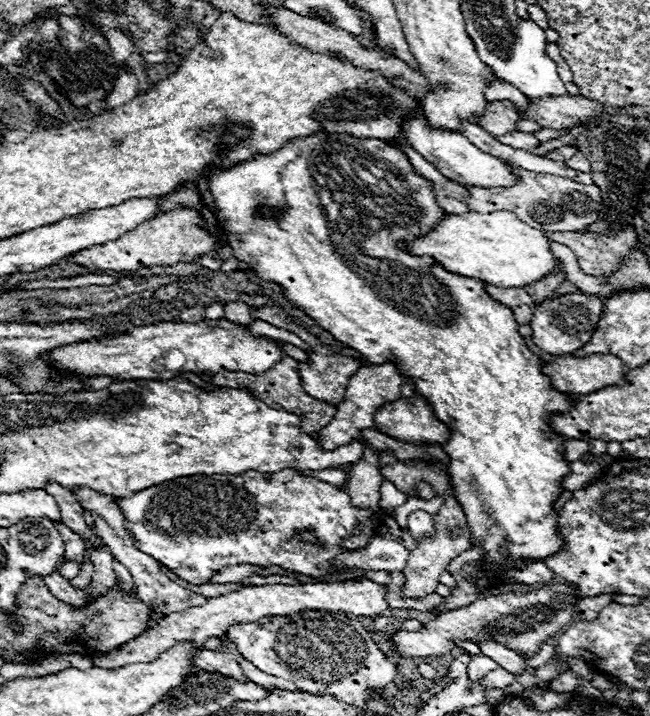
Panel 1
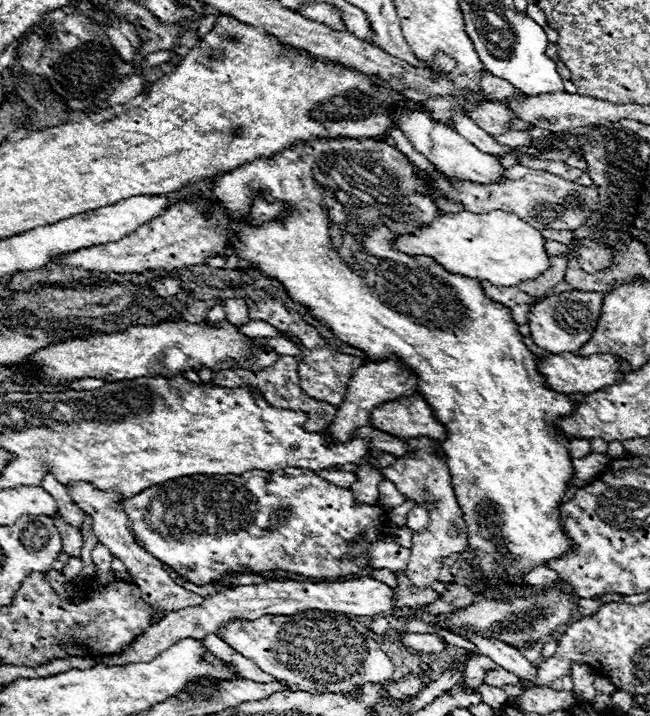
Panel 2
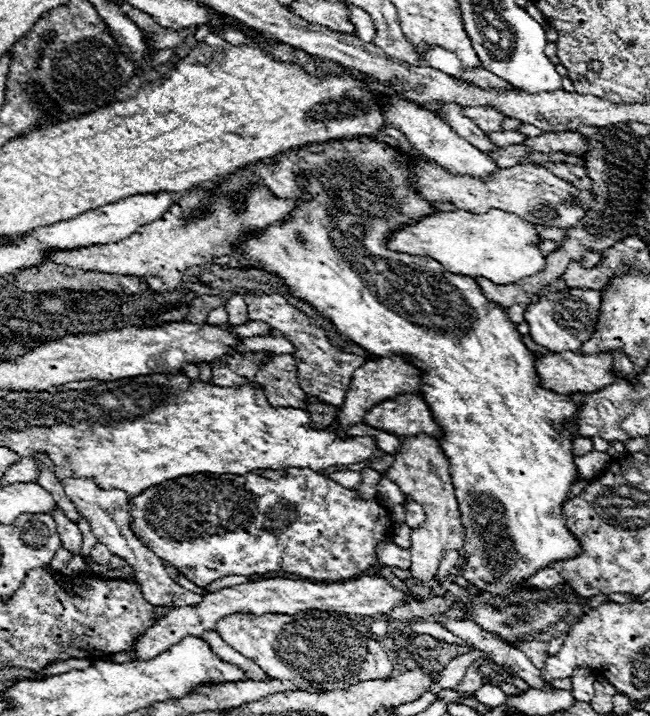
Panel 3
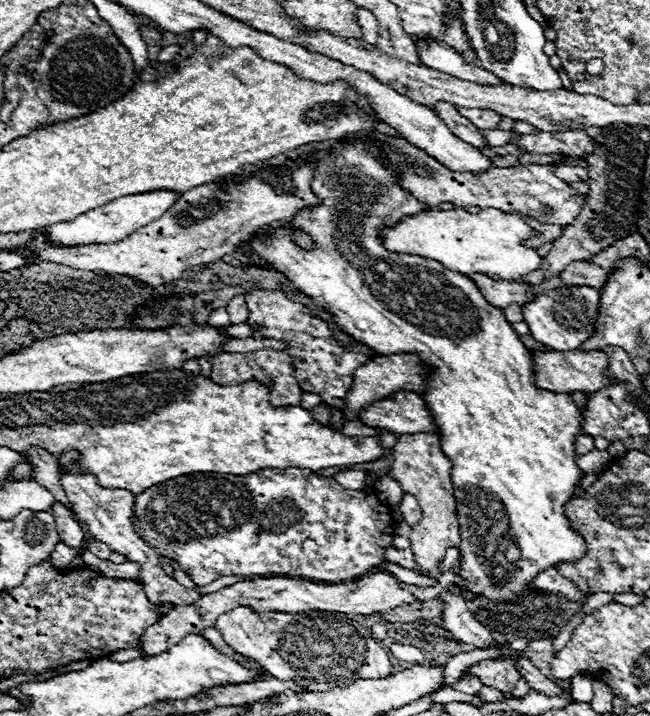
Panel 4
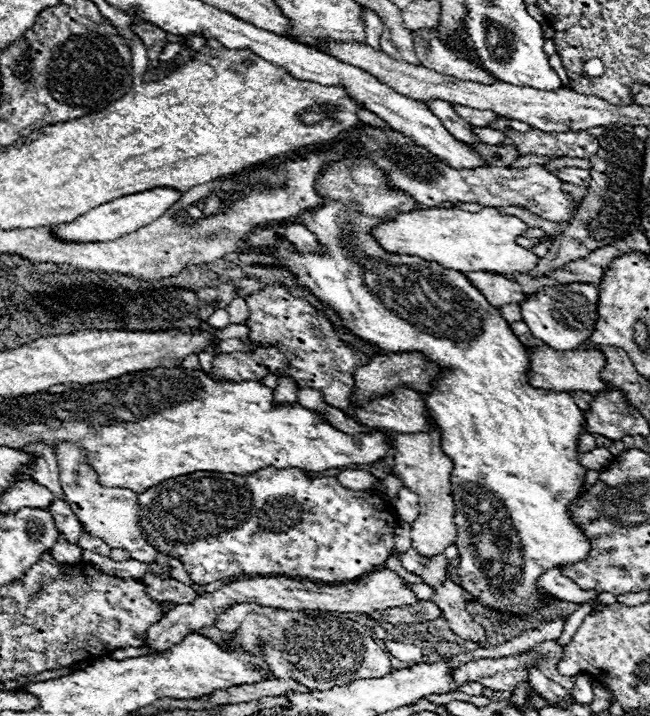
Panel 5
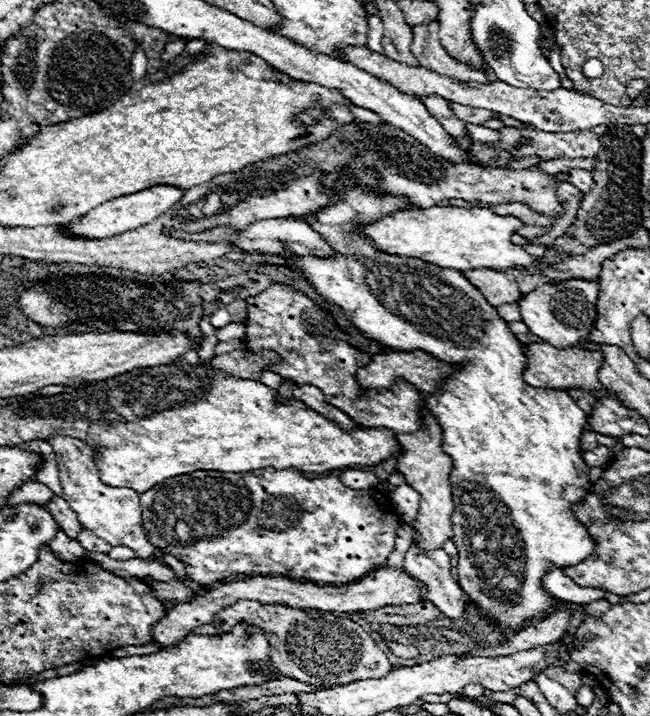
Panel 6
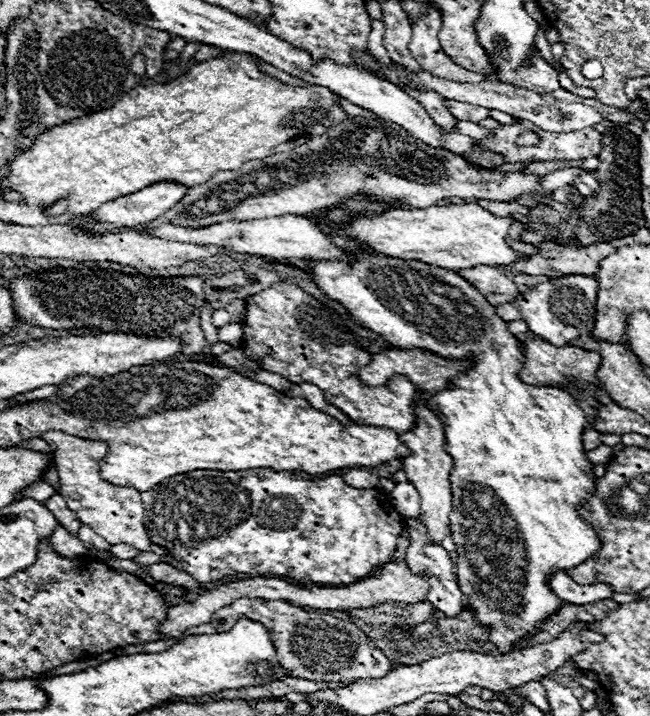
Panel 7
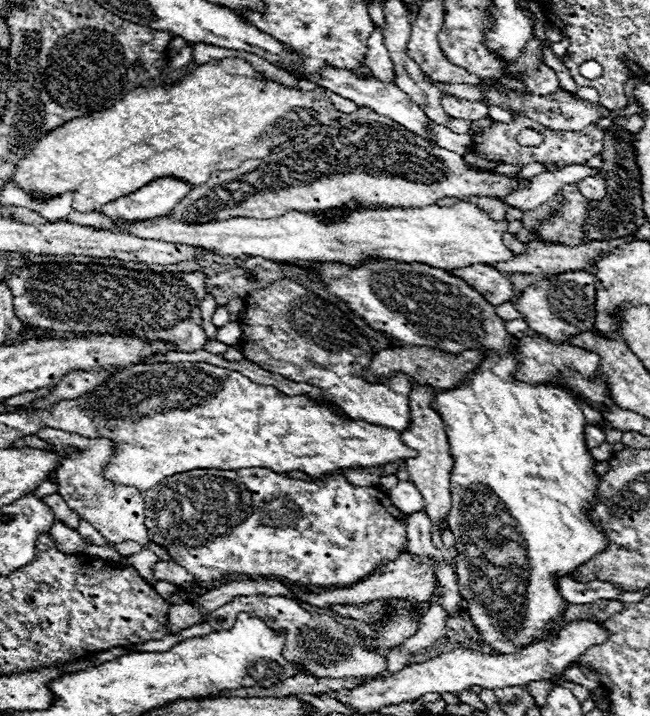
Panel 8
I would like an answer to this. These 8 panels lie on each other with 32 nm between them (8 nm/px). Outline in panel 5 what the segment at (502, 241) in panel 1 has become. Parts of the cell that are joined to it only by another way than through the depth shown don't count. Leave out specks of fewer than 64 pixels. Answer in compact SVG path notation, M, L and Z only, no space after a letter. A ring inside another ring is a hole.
M426 208L400 214L392 222L382 222L374 230L374 238L384 250L420 256L462 274L472 270L488 270L492 274L514 278L534 270L540 260L532 250L516 244L516 238L526 230L528 224L524 224L518 216L500 214L496 208L482 208L480 212L466 212L460 208Z

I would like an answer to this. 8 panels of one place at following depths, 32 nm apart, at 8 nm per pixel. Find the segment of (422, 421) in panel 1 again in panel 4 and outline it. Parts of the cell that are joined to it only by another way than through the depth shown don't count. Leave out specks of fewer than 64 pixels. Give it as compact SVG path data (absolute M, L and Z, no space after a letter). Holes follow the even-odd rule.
M396 392L386 400L374 402L360 414L360 420L390 434L438 432L424 398L416 392Z

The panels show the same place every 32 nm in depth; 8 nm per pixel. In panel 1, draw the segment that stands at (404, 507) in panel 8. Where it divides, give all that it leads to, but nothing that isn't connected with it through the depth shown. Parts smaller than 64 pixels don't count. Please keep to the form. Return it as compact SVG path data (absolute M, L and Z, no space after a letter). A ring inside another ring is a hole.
M414 510L410 516L408 516L408 532L414 536L414 538L422 538L422 536L432 536L434 534L434 520L428 512L424 510Z

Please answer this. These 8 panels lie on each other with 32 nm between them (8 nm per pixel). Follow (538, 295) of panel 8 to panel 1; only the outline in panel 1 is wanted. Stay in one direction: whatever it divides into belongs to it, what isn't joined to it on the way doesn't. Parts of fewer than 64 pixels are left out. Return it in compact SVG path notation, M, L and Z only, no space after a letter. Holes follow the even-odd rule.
M566 294L552 300L544 300L540 306L534 306L532 310L534 316L530 320L530 328L534 344L548 354L562 356L588 344L602 316L602 300L592 294Z

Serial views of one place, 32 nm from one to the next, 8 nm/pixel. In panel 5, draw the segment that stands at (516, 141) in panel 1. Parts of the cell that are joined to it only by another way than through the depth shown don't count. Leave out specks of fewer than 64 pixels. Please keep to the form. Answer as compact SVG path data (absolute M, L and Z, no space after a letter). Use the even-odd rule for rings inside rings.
M474 128L474 132L484 144L490 144L490 146L500 146L506 138L502 130L494 130L494 128Z

